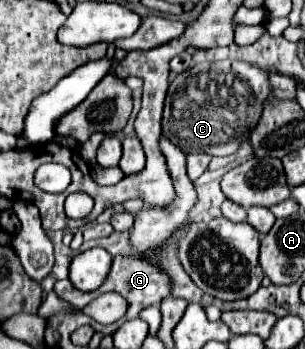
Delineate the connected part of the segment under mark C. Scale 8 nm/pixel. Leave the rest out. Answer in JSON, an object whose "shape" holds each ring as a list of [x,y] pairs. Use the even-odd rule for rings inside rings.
{"shape":[[[242,60],[206,62],[206,70],[196,68],[196,78],[190,70],[184,70],[170,82],[164,102],[162,134],[184,154],[236,154],[240,144],[258,126],[270,94],[272,82],[268,72]]]}

